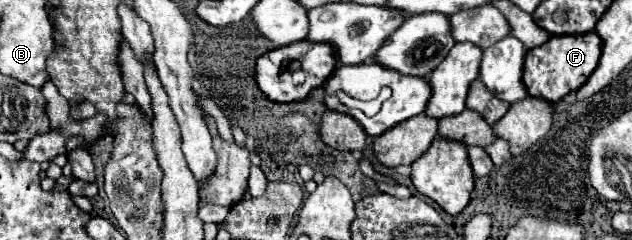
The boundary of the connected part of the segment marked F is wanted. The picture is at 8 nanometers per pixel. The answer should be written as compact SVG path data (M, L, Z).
M590 31L584 35L554 35L540 47L526 53L524 63L524 83L530 95L542 97L550 103L566 97L568 93L580 89L588 77L594 73L602 53L602 39L598 33Z

